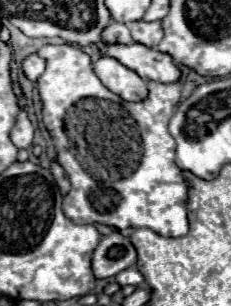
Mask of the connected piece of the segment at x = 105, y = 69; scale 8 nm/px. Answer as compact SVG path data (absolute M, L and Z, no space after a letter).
M100 57L94 63L98 79L124 101L144 101L146 99L146 81L140 79L132 69L124 67L114 57Z

